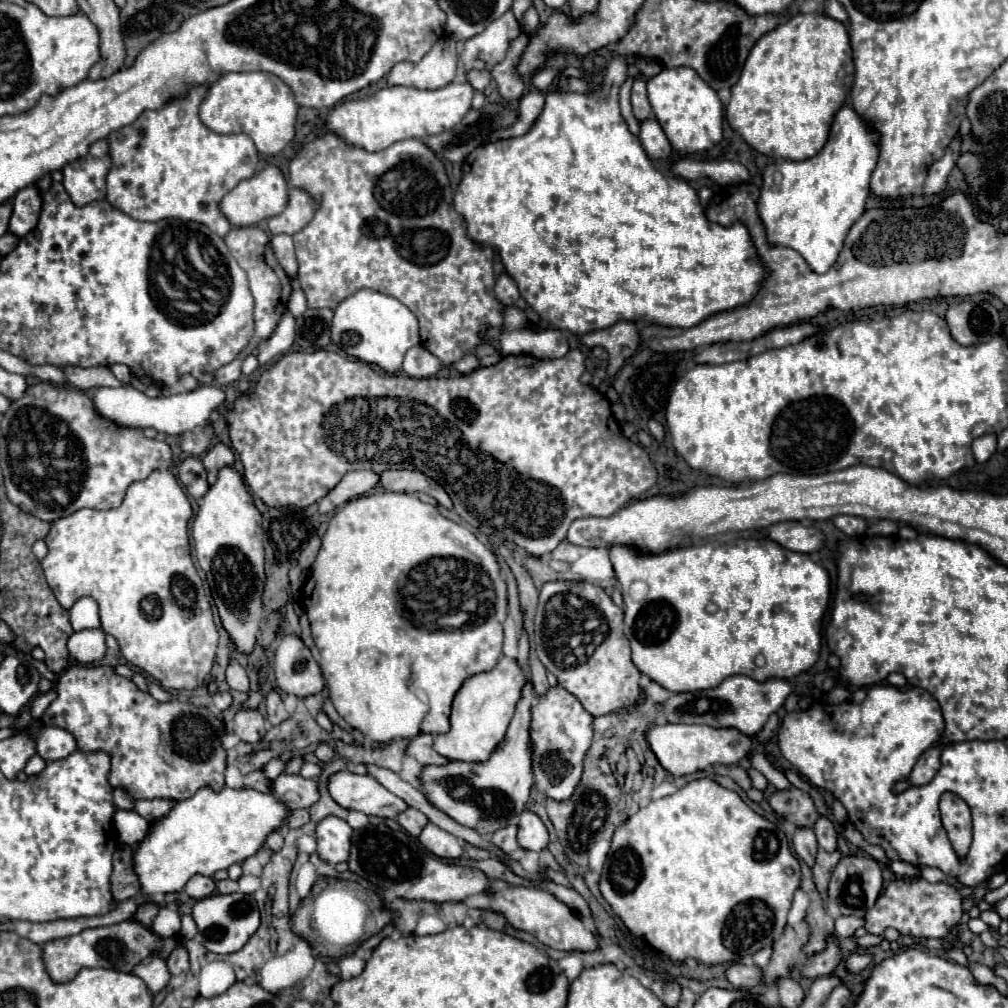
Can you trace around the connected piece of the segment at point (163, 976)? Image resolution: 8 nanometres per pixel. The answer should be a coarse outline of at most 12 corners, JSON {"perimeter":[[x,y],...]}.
{"perimeter":[[157,953],[133,969],[151,993],[169,983],[167,961]]}

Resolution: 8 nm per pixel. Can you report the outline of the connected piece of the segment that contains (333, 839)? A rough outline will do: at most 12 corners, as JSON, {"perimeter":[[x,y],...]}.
{"perimeter":[[345,819],[317,825],[317,855],[335,865],[347,861],[353,829]]}

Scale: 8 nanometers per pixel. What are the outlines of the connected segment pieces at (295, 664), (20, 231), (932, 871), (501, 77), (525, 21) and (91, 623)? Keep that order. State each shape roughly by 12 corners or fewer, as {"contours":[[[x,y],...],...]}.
{"contours":[[[281,637],[277,687],[301,699],[321,693],[321,669],[299,637]],[[35,185],[13,199],[9,233],[25,237],[37,225],[41,193]],[[917,865],[919,875],[937,883],[937,879],[947,879],[939,869]],[[527,35],[511,43],[505,61],[491,69],[501,97],[519,103],[523,79],[517,75]],[[531,6],[520,25],[524,33],[531,33],[540,24],[537,10]],[[81,597],[69,609],[75,631],[97,629],[99,607],[93,597]]]}

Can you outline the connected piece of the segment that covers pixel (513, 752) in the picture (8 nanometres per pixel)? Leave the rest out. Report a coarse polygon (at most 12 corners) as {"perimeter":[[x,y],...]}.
{"perimeter":[[523,689],[483,763],[423,767],[429,801],[487,837],[533,785]]}

